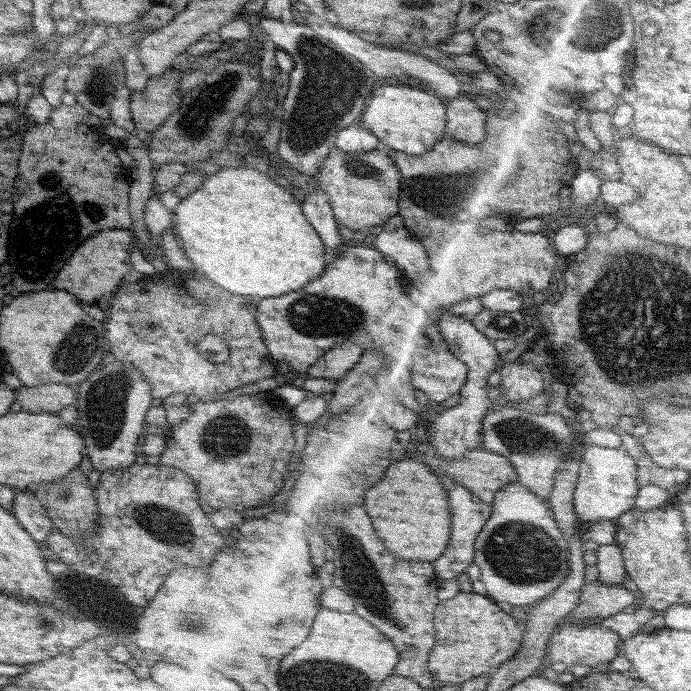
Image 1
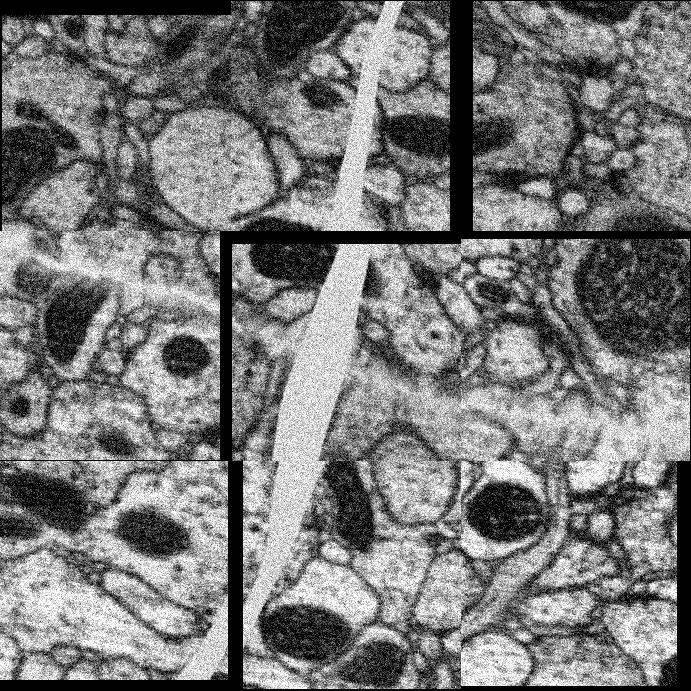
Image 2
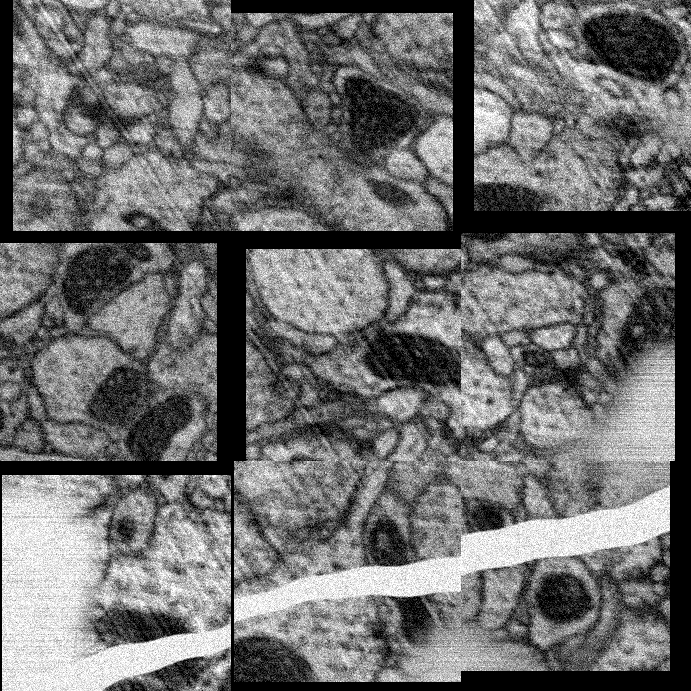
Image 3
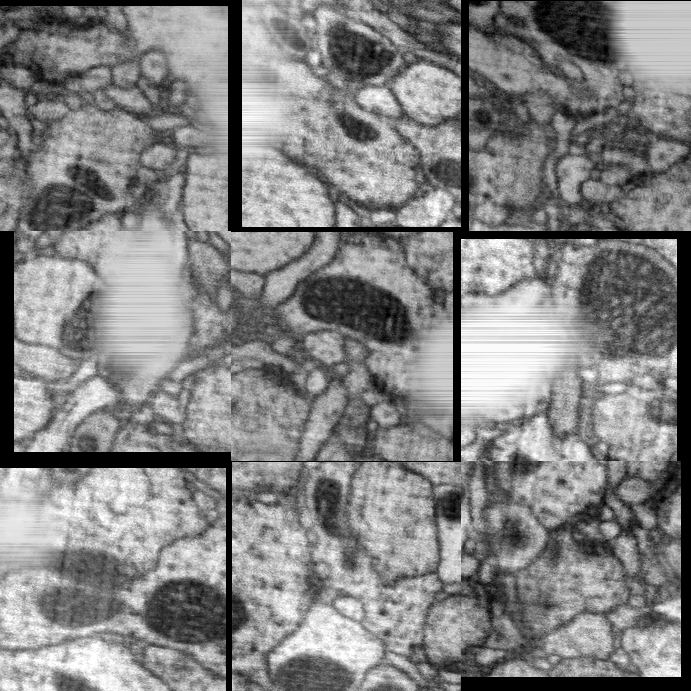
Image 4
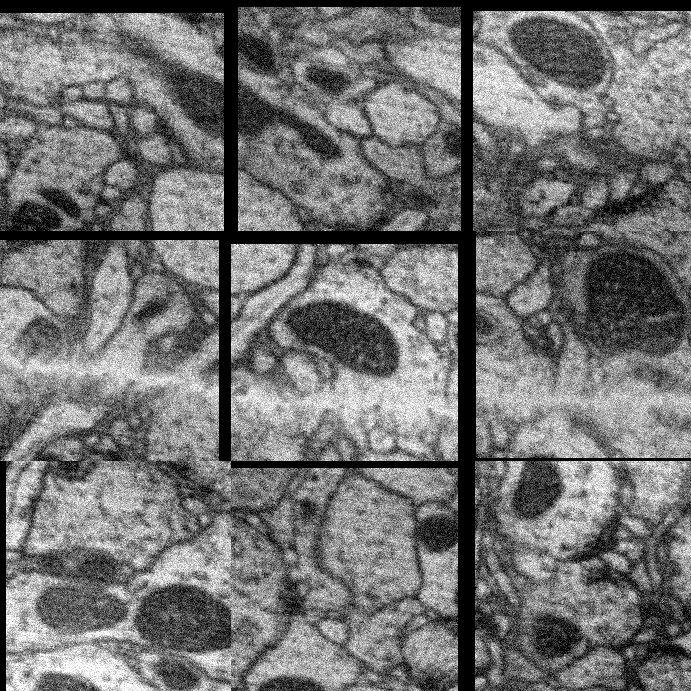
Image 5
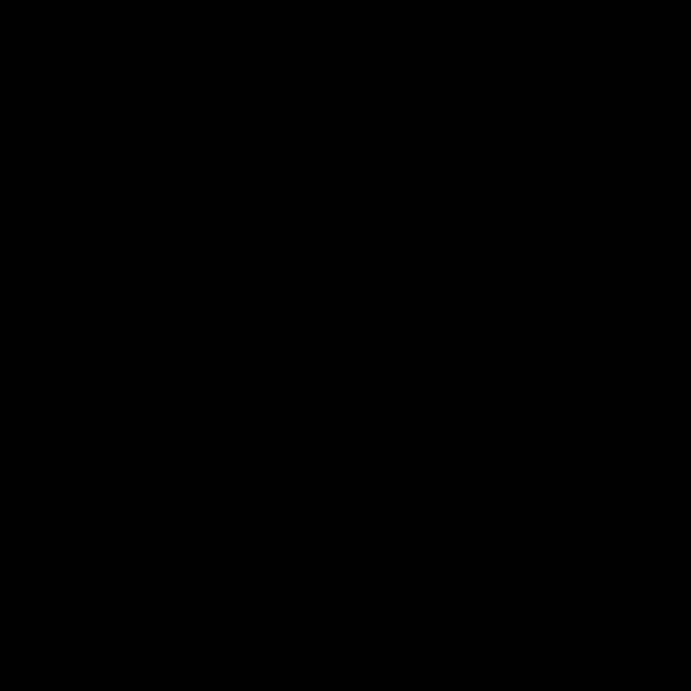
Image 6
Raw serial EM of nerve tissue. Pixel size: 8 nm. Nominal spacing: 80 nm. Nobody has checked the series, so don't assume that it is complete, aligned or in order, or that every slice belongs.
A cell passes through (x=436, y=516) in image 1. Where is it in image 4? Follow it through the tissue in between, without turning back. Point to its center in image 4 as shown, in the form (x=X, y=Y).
(x=391, y=511)

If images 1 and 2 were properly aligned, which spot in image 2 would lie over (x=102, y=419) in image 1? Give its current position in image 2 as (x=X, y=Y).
(x=65, y=338)

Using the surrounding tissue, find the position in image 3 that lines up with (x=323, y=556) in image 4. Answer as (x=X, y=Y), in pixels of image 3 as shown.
(x=388, y=618)

